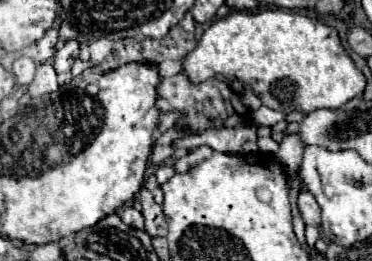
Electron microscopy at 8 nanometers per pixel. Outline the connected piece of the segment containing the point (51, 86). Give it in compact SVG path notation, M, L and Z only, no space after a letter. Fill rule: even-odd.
M50 62L40 64L38 70L36 70L36 78L28 88L28 94L32 98L38 98L38 96L44 96L44 94L50 94L50 92L56 92L56 90L58 90L58 82L56 82L54 66Z

